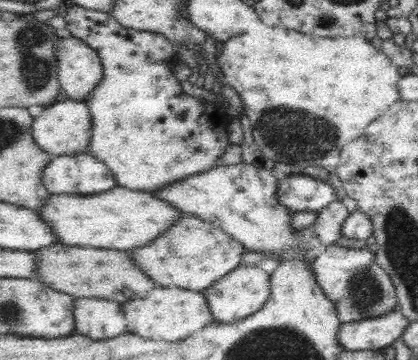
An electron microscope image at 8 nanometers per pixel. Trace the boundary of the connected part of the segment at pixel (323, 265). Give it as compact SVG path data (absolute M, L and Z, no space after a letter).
M331 244L327 251L323 251L323 253L315 257L313 271L315 278L319 282L319 286L323 288L323 292L337 304L339 318L341 318L342 323L385 316L387 313L399 308L398 289L395 287L390 274L386 272L386 269L383 269L383 266L379 265L374 248L363 247L360 249L351 249Z

